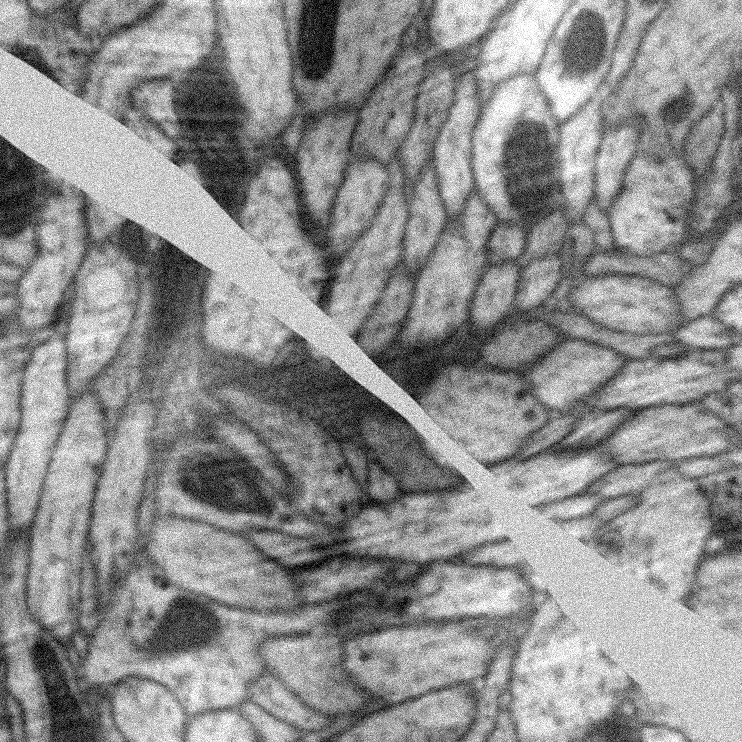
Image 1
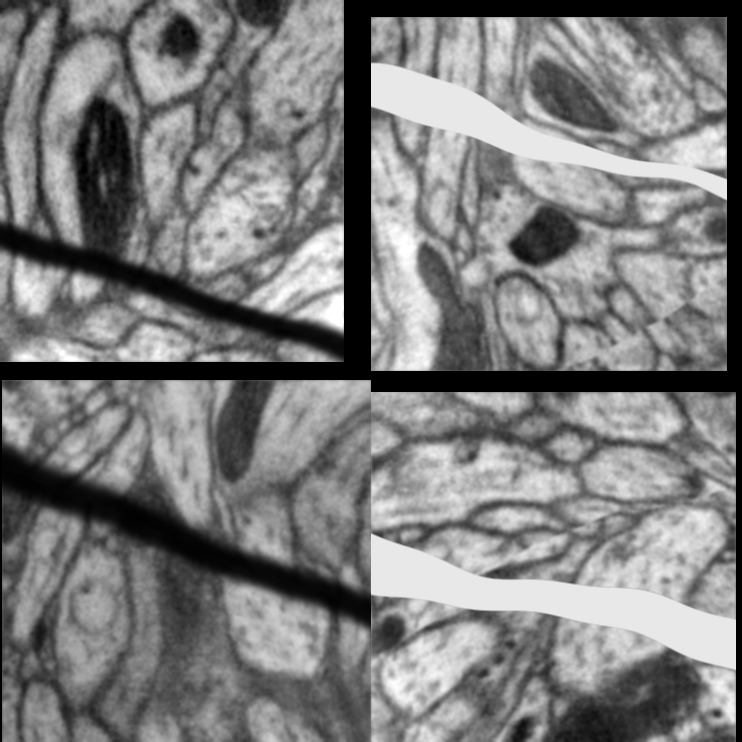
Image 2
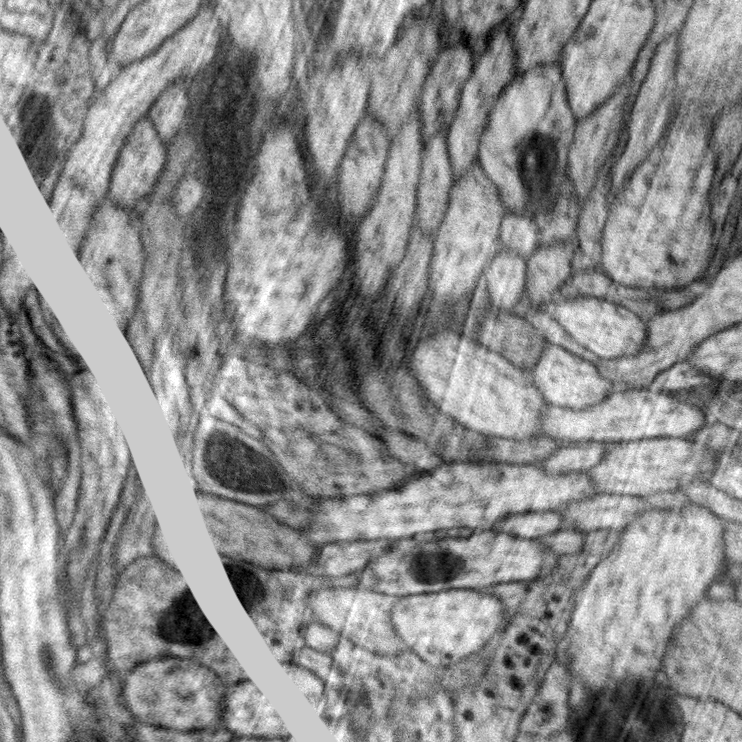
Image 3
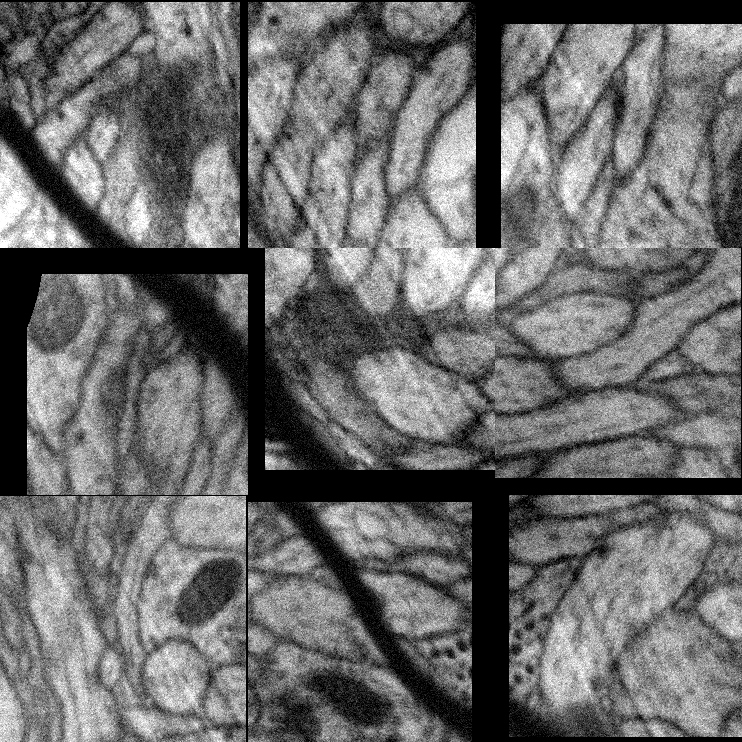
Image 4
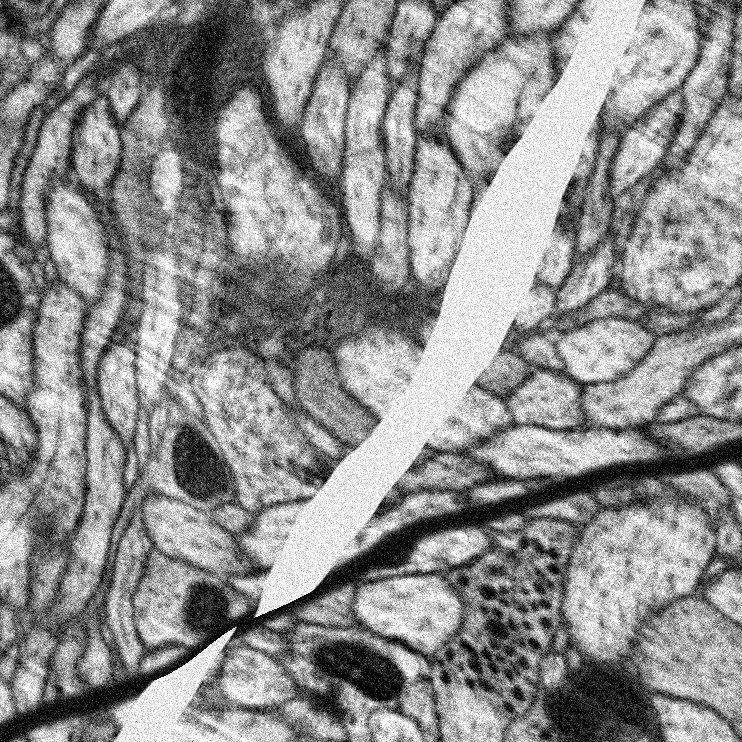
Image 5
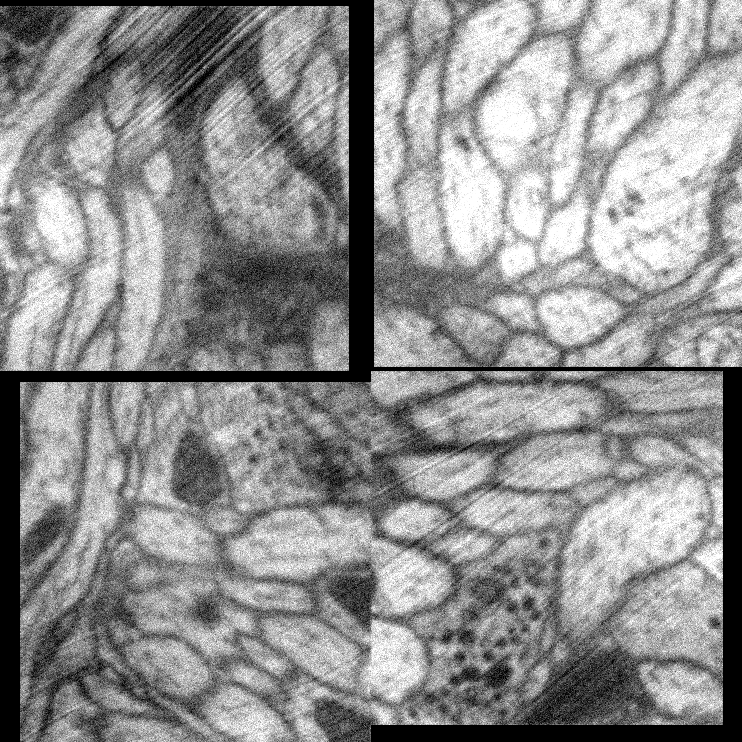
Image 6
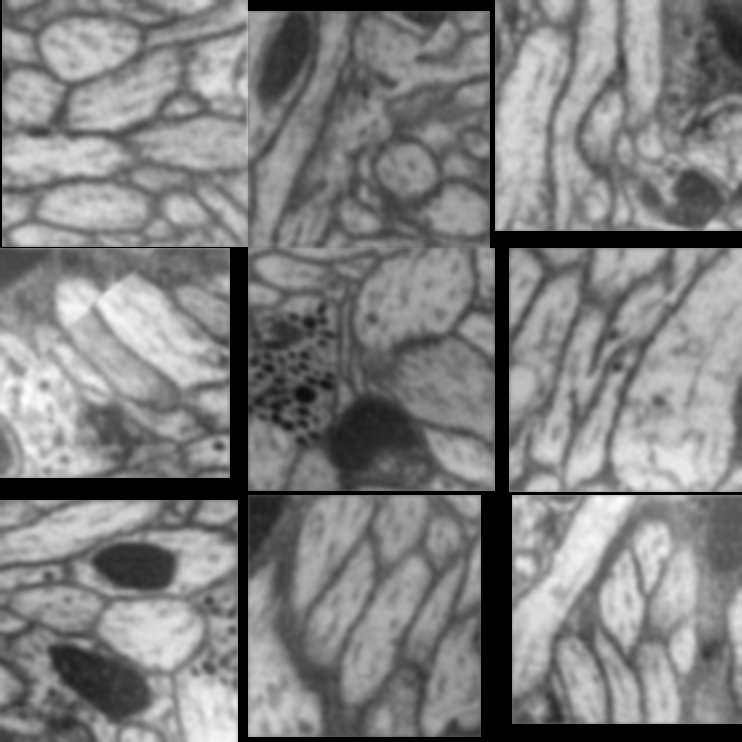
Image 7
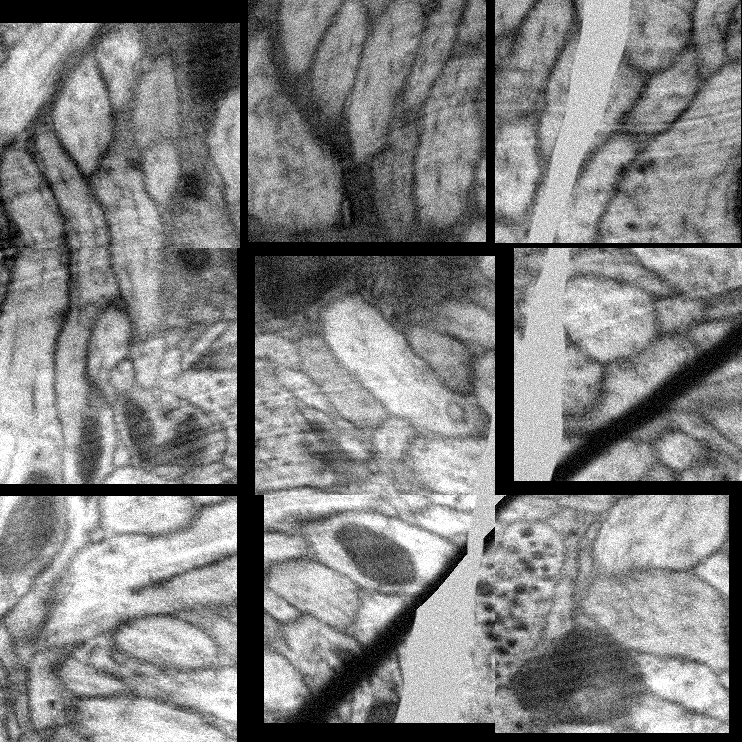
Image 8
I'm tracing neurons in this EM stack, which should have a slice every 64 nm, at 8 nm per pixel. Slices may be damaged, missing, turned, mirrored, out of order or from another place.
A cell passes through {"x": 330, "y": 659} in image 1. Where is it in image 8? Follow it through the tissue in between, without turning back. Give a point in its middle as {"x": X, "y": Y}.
{"x": 331, "y": 598}

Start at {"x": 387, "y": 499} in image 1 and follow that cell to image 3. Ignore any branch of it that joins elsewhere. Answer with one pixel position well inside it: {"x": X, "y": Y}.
{"x": 412, "y": 453}

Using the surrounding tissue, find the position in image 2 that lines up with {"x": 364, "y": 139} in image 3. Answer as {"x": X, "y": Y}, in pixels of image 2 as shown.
{"x": 306, "y": 556}

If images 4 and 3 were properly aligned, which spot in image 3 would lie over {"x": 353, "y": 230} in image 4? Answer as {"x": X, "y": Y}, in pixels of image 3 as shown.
{"x": 425, "y": 188}

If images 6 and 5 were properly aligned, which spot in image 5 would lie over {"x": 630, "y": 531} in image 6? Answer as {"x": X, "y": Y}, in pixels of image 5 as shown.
{"x": 638, "y": 551}

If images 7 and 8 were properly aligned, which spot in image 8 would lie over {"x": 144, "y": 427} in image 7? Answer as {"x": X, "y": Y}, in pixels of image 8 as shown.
{"x": 374, "y": 460}

